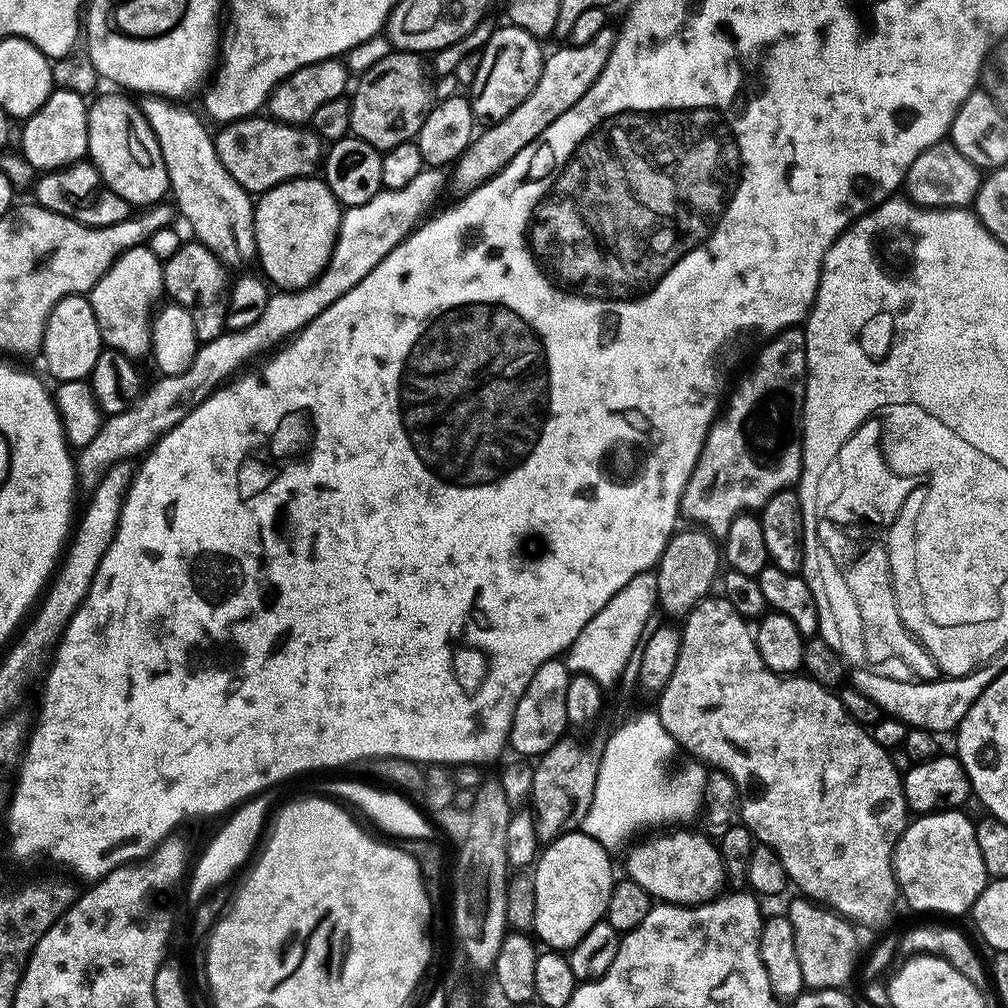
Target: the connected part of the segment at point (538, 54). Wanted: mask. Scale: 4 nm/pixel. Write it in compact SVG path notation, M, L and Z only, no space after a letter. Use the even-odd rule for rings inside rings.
M497 27L495 34L484 43L478 74L474 74L474 82L470 86L472 115L477 121L484 120L485 125L502 122L510 110L522 106L522 102L530 98L534 86L538 86L538 78L542 78L546 52L540 49L540 44L537 37L521 28Z

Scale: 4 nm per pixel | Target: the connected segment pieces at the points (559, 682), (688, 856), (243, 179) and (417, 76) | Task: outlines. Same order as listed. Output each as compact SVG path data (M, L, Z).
M557 658L542 662L542 666L538 666L534 673L534 678L530 678L530 686L526 686L526 694L522 694L518 710L514 710L512 729L508 735L511 751L517 757L539 758L564 739L570 728L566 714L566 686L569 675L563 659Z
M688 830L669 831L669 836L660 836L634 849L628 856L627 879L638 882L642 890L666 904L711 904L725 891L728 879L722 854L702 833L684 831Z
M257 114L232 120L219 130L221 132L217 131L214 136L218 158L222 166L226 166L230 178L250 194L268 192L287 180L311 177L315 173L312 171L321 167L322 141L307 127L283 124L281 120Z
M389 50L382 62L374 62L370 70L359 73L357 80L360 81L356 89L355 84L351 89L351 135L370 142L370 146L380 149L381 153L415 141L434 103L431 79L429 65L427 68L423 58L415 56L412 50Z

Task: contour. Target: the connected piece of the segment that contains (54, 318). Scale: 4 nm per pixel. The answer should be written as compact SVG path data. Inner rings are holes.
M87 295L67 296L54 306L50 318L46 322L42 357L53 381L83 380L91 377L94 362L98 362L98 354L102 351L102 341L98 322L94 318L92 301Z

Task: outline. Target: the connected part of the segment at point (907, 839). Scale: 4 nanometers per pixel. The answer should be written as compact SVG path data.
M953 810L950 812L930 812L927 814L920 814L915 817L905 828L904 833L900 835L900 841L896 844L896 849L892 855L892 869L896 875L896 886L899 895L913 908L916 912L941 912L941 917L952 918L948 916L960 916L963 914L971 913L974 902L978 898L978 894L982 894L982 890L989 882L989 874L986 870L986 862L982 862L982 850L978 850L978 838L976 837L976 826L973 817L967 816L967 811Z

